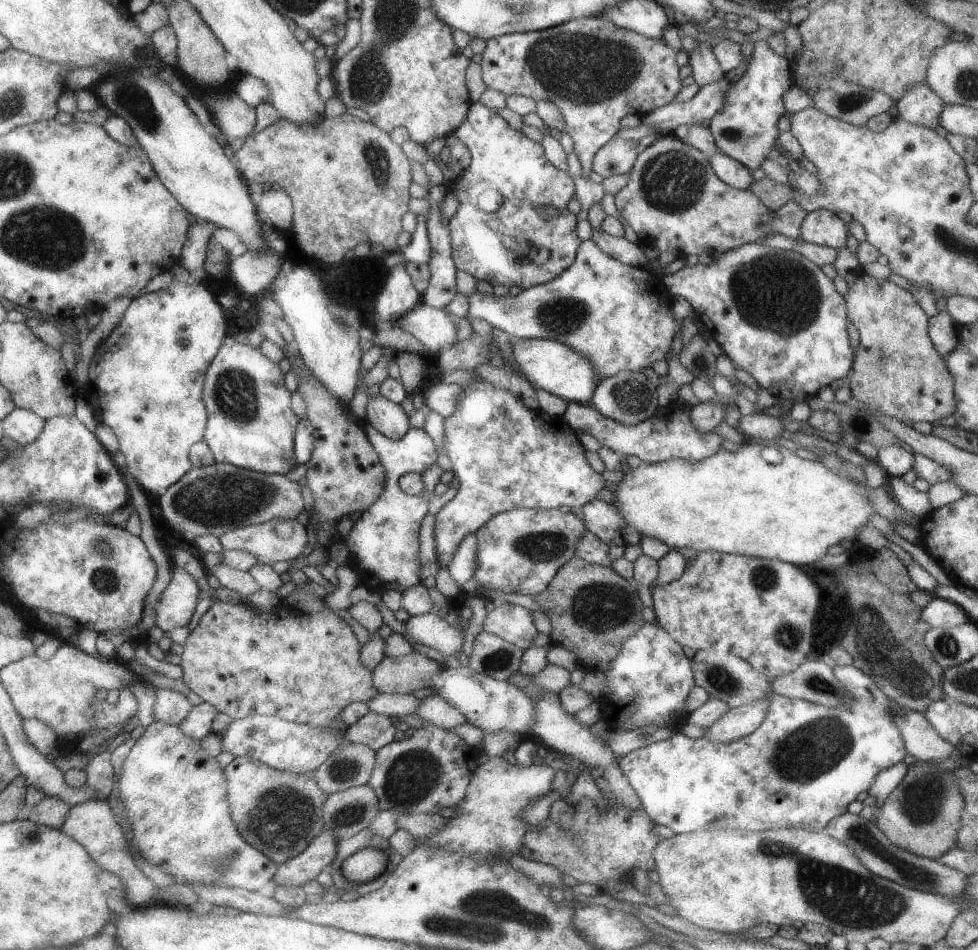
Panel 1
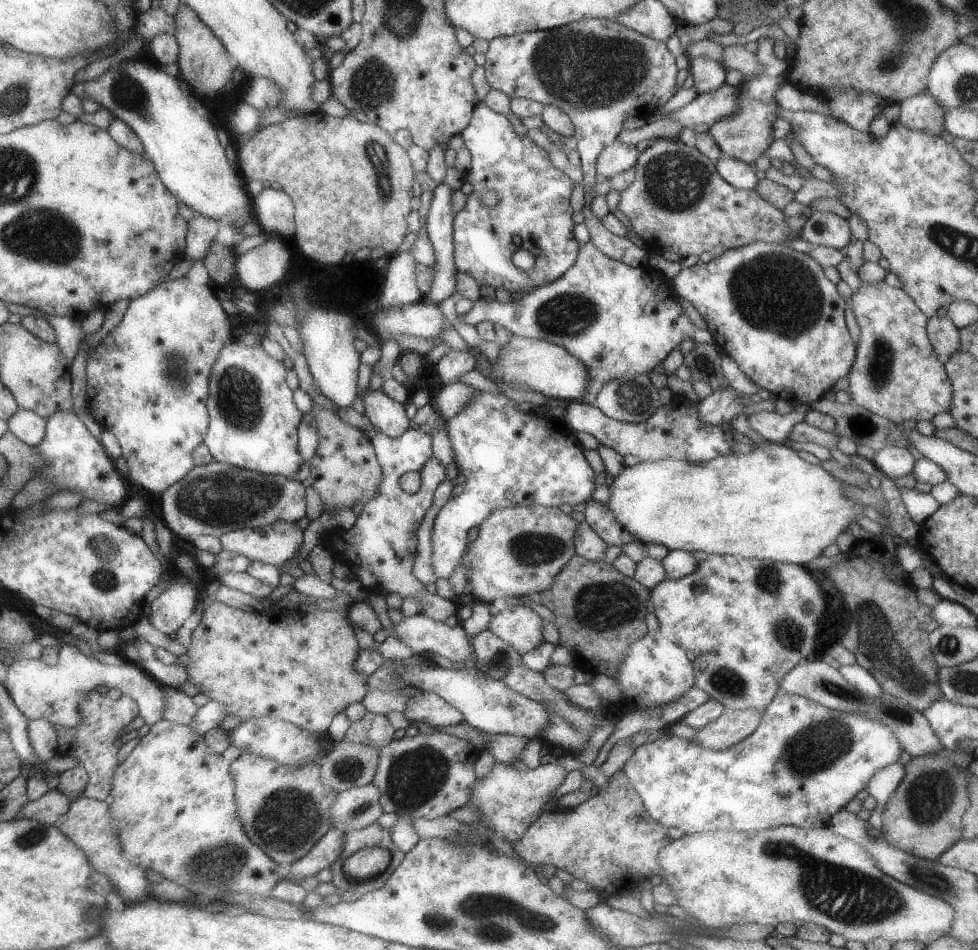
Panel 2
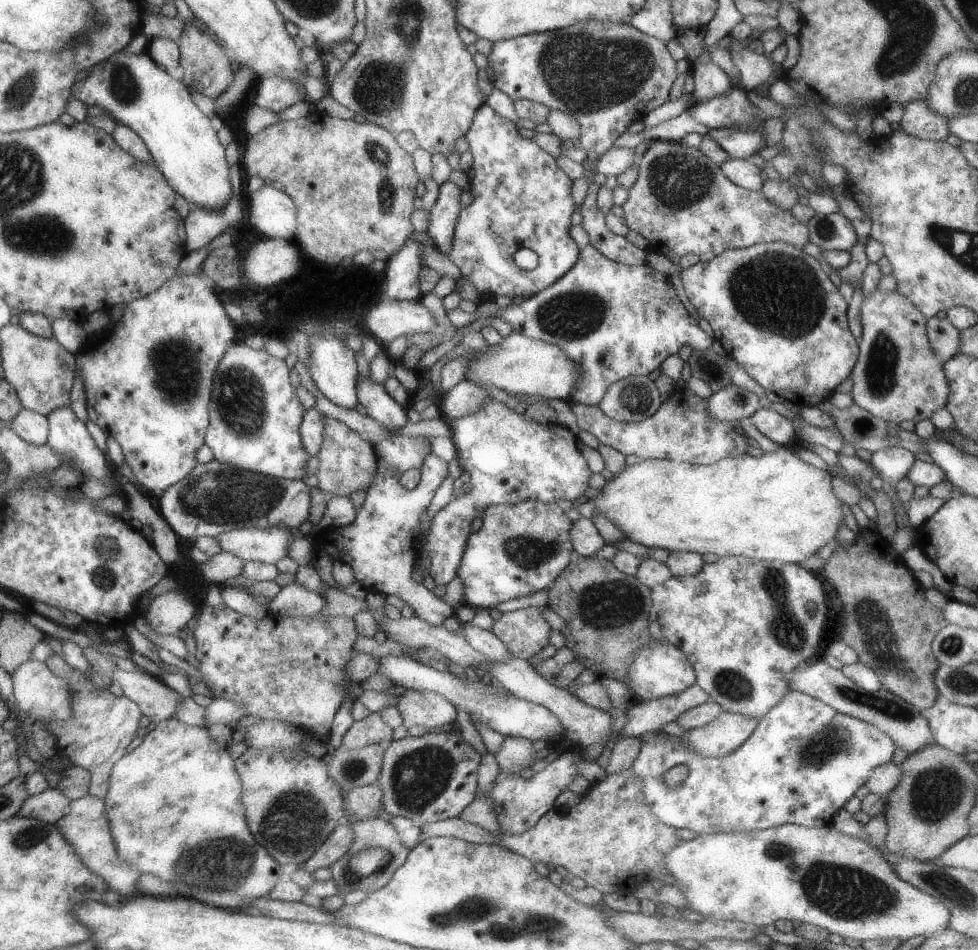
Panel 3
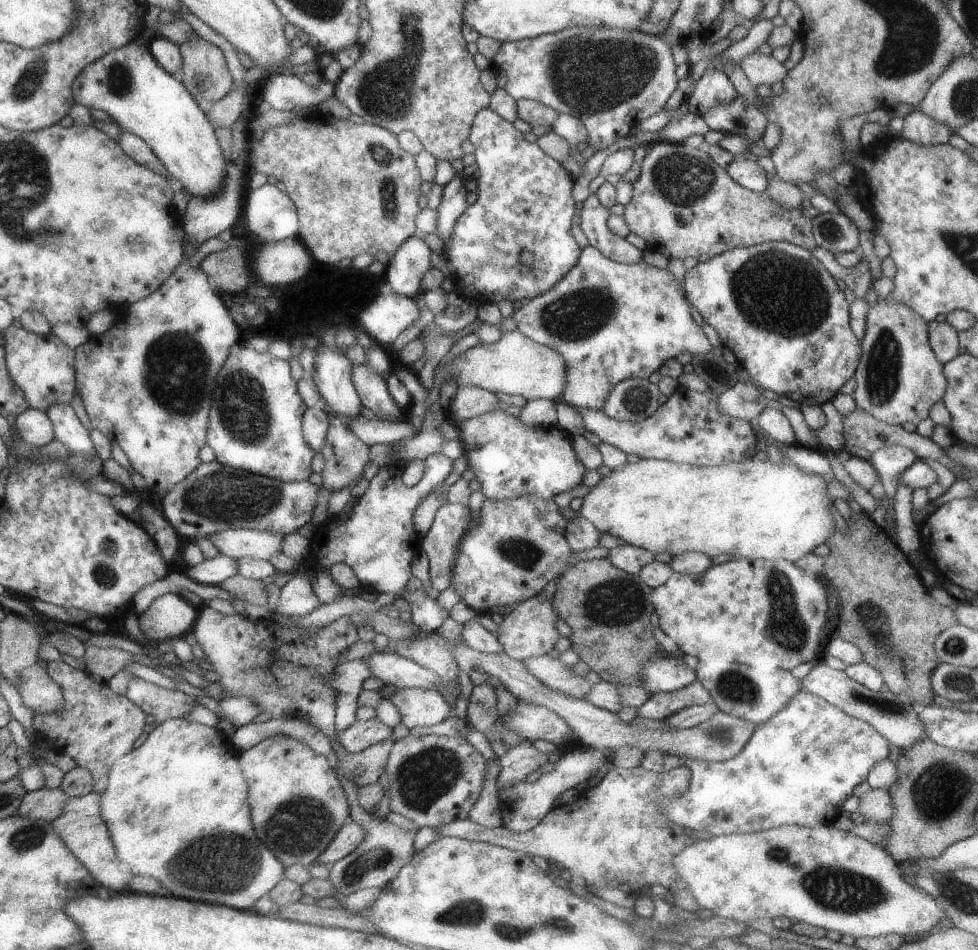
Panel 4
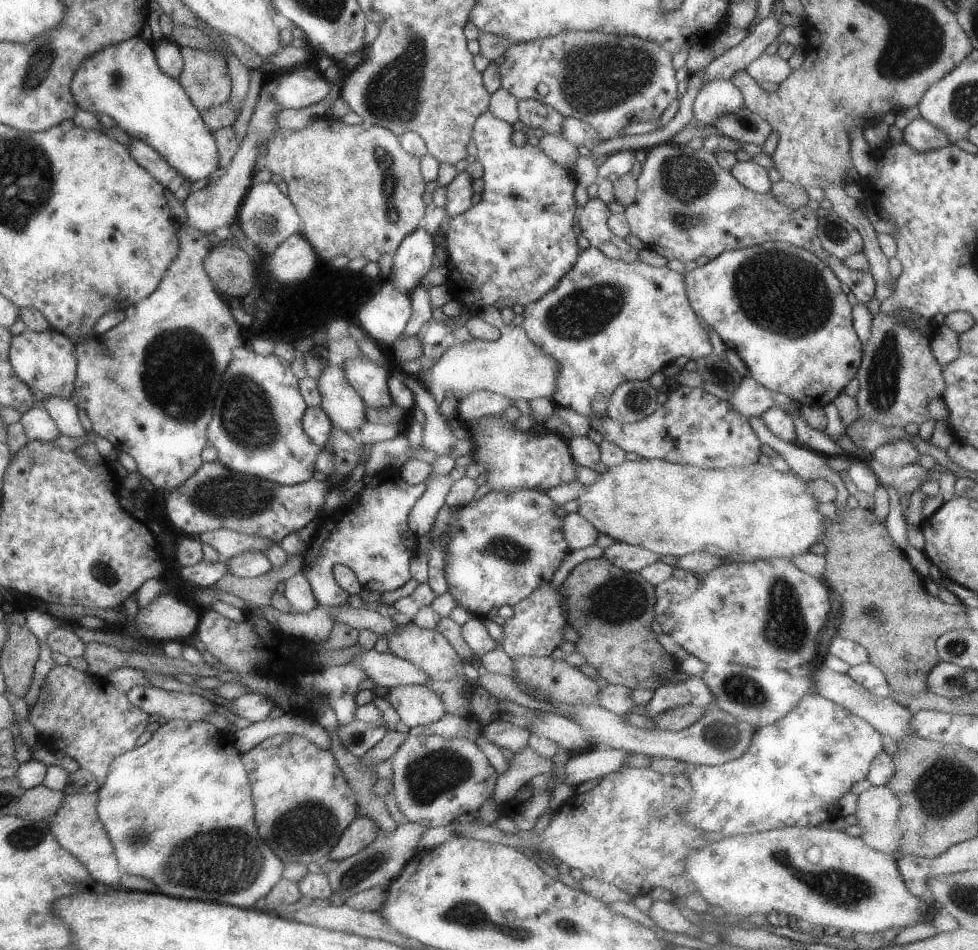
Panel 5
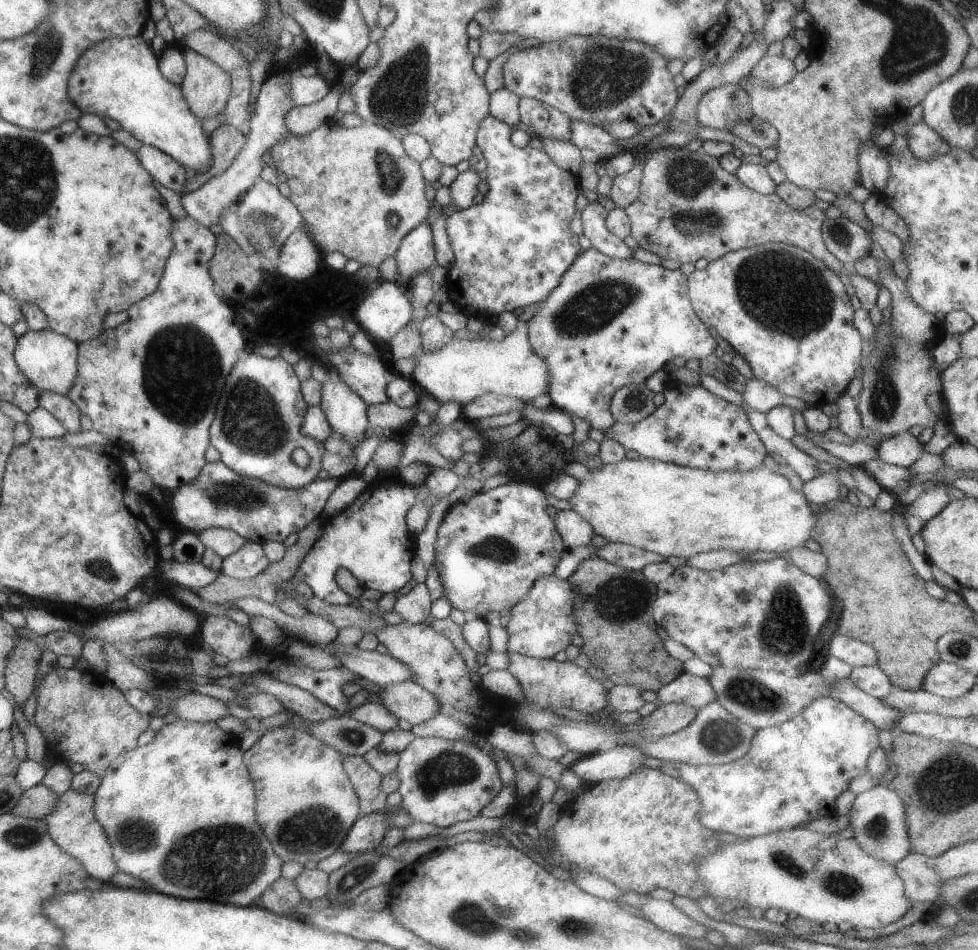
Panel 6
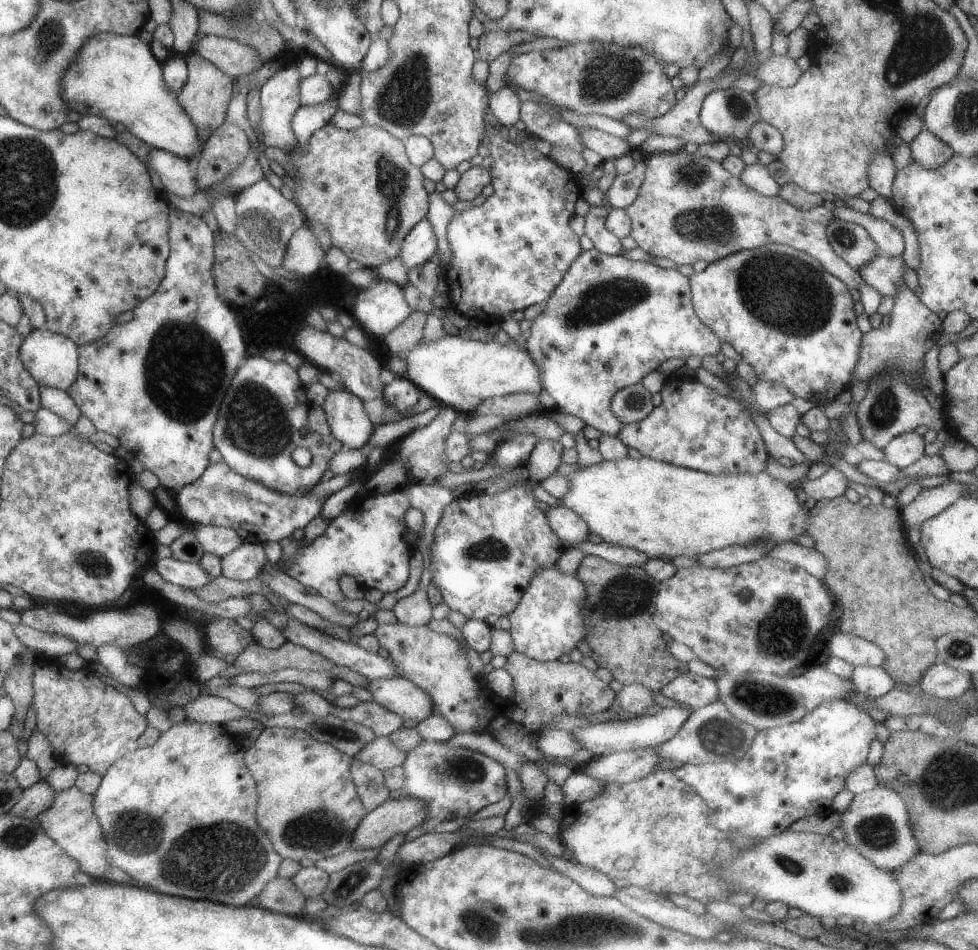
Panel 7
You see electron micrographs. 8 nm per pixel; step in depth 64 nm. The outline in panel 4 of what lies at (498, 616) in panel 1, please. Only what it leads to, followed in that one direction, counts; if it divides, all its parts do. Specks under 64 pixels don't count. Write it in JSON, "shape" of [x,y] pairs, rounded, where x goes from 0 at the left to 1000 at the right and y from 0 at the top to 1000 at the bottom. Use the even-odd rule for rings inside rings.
{"shape":[[[552,623],[544,629],[534,633],[519,646],[514,647],[514,655],[510,658],[507,669],[519,691],[529,696],[535,696],[540,692],[560,689],[562,684],[567,681],[574,671],[569,662],[569,654],[574,651],[567,641],[565,629],[566,626],[563,629],[556,628]]]}

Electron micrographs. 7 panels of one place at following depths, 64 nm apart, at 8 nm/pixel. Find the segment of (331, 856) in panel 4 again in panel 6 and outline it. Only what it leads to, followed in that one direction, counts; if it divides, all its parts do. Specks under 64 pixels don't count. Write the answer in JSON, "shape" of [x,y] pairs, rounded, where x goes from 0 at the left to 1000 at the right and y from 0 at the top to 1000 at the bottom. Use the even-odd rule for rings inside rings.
{"shape":[[[397,849],[391,855],[381,855],[366,860],[366,863],[355,876],[353,885],[349,889],[350,897],[374,898],[381,897],[391,889],[394,878],[405,871],[413,874],[424,863],[414,851]]]}

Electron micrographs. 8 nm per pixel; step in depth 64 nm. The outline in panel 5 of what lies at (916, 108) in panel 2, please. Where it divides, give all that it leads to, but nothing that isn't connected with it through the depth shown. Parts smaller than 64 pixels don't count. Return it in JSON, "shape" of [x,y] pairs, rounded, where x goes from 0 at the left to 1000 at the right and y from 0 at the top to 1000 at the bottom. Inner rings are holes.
{"shape":[[[943,122],[931,127],[923,138],[924,149],[942,161],[962,157],[973,152],[963,136],[957,135],[957,132],[949,128]]]}

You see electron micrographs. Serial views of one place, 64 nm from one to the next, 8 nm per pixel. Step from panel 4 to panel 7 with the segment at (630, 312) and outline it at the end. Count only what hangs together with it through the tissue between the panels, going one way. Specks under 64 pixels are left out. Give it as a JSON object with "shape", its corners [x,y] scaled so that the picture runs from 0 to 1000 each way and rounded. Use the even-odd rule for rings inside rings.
{"shape":[[[603,262],[593,266],[581,283],[557,326],[546,337],[537,366],[553,392],[554,408],[577,435],[593,439],[618,458],[633,459],[638,448],[626,434],[628,416],[638,407],[652,404],[685,377],[734,373],[737,356],[711,329],[704,292],[692,283],[680,283],[663,275],[647,275],[636,268],[623,268]]]}

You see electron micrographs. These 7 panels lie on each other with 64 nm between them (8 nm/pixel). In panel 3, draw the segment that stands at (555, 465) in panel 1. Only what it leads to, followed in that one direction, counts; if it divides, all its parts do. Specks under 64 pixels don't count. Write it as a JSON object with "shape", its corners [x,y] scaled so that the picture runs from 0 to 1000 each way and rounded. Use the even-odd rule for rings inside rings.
{"shape":[[[499,420],[495,429],[469,441],[458,444],[463,456],[463,464],[467,472],[470,488],[482,503],[483,516],[472,524],[460,527],[443,544],[436,572],[433,578],[439,583],[439,603],[448,617],[456,617],[464,607],[472,589],[472,583],[482,563],[481,552],[489,539],[494,539],[501,532],[525,532],[539,526],[552,527],[556,531],[567,529],[573,524],[586,528],[603,513],[601,505],[606,497],[597,484],[591,464],[582,452],[571,445],[549,445],[540,442],[535,436],[522,432],[522,426]]]}

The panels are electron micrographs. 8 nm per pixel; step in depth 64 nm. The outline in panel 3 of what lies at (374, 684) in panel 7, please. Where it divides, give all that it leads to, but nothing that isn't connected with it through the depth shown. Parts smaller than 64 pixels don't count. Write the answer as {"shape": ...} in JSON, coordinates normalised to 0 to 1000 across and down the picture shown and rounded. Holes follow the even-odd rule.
{"shape":[[[415,725],[404,741],[412,756],[412,763],[418,767],[423,764],[452,765],[466,760],[466,745],[454,734],[444,727]]]}

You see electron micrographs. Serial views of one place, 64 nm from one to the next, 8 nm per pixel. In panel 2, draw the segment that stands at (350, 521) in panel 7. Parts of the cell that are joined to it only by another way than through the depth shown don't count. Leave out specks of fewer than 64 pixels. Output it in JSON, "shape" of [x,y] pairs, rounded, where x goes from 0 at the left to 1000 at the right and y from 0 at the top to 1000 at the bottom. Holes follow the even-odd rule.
{"shape":[[[425,452],[414,453],[408,460],[384,455],[378,459],[378,463],[392,495],[391,507],[383,521],[372,532],[360,556],[336,558],[326,572],[331,573],[337,580],[356,583],[358,589],[355,595],[359,602],[377,602],[377,605],[388,611],[393,625],[403,624],[412,631],[423,626],[434,636],[434,643],[428,644],[430,647],[454,656],[458,648],[467,647],[464,634],[447,625],[440,625],[436,616],[421,603],[421,596],[425,587],[427,556],[436,537],[442,533],[446,515],[456,505],[456,485],[447,479],[441,459]],[[419,496],[430,497],[429,514],[422,519],[416,519],[408,508],[408,503]]]}

